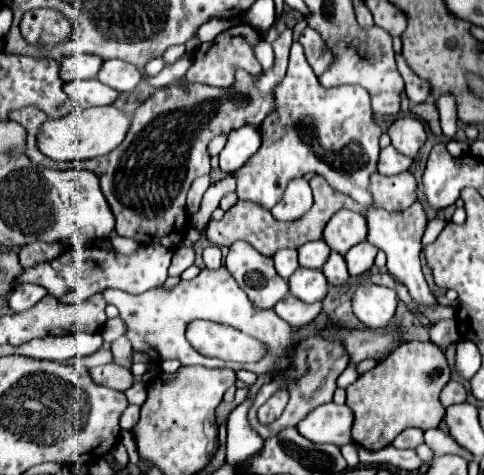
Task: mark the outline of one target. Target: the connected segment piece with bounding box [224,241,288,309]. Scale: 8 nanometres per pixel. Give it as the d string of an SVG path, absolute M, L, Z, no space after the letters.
M236 241L224 261L226 269L232 273L232 277L236 279L236 283L240 285L240 289L248 295L248 299L252 301L252 305L256 309L272 309L286 293L288 293L288 283L276 273L274 263L270 257L260 255L250 243L246 241Z

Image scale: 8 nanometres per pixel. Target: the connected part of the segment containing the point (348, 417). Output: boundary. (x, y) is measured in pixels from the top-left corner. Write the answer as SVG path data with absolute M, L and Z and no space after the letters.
M320 405L312 411L306 419L298 423L300 435L310 439L312 443L332 443L332 445L346 445L350 443L350 427L354 415L346 405Z

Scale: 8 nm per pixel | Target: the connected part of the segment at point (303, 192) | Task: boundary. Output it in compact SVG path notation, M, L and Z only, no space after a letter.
M304 177L292 179L282 199L272 207L272 215L282 221L292 221L312 207L312 189Z

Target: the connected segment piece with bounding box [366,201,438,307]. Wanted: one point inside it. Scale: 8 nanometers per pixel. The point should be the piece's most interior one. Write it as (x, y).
(399, 235)

